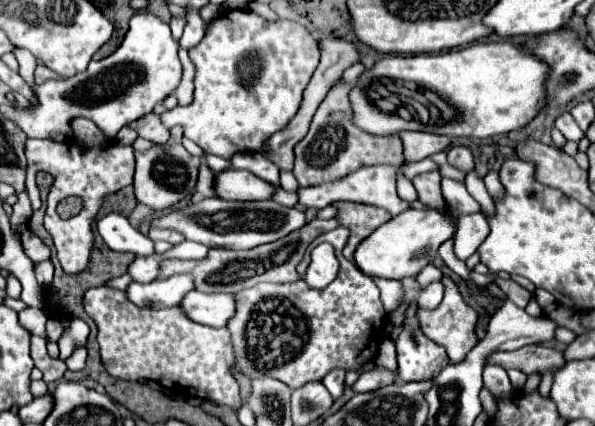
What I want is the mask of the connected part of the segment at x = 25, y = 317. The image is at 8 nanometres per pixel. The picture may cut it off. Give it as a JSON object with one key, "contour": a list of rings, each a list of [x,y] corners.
{"contour":[[[26,307],[24,311],[18,313],[18,317],[20,317],[20,323],[22,323],[30,333],[46,337],[46,333],[44,333],[44,313],[42,313],[40,309],[30,309],[30,307]]]}

